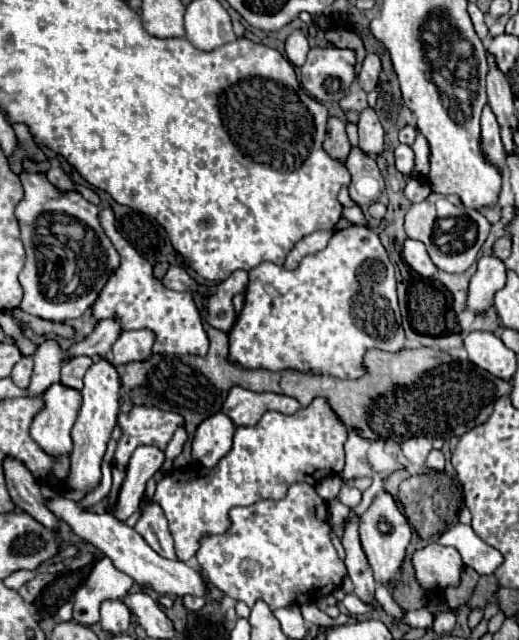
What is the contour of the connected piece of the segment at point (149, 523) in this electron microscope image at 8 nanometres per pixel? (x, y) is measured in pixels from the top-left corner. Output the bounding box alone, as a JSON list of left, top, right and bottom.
[136,485,176,559]

